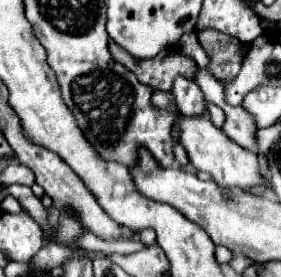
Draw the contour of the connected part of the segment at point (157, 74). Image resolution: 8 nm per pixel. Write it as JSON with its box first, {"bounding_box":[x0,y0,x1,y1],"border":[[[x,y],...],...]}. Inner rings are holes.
{"bounding_box":[109,41,197,91],"border":[[[109,41],[109,51],[111,51],[113,59],[123,63],[127,69],[131,69],[141,83],[161,89],[161,91],[171,91],[171,83],[173,83],[175,75],[185,75],[185,77],[193,79],[193,75],[197,71],[195,61],[191,57],[183,55],[179,49],[161,51],[159,55],[155,55],[151,59],[135,59],[135,57],[131,57],[129,51],[119,47],[115,41]]]}

